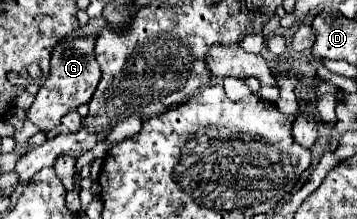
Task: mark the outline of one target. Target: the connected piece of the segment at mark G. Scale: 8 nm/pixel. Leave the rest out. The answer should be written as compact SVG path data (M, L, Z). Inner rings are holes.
M98 33L92 37L84 39L72 39L68 47L56 47L52 53L52 63L50 63L50 79L40 87L32 107L28 109L28 119L40 129L40 131L52 131L60 125L60 119L76 111L80 103L90 103L90 97L100 81L100 69L94 59L94 39Z

